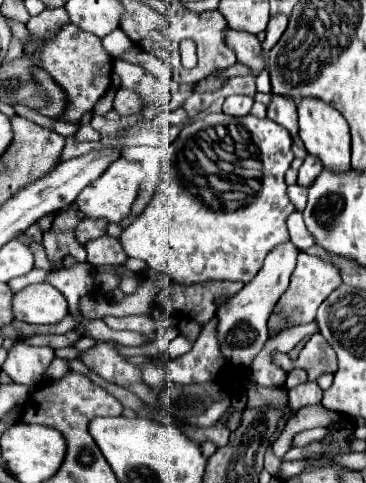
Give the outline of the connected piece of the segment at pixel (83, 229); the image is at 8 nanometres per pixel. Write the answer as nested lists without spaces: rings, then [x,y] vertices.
[[[82,220],[76,228],[76,238],[80,244],[92,240],[92,238],[100,238],[108,228],[108,222],[106,220]]]

